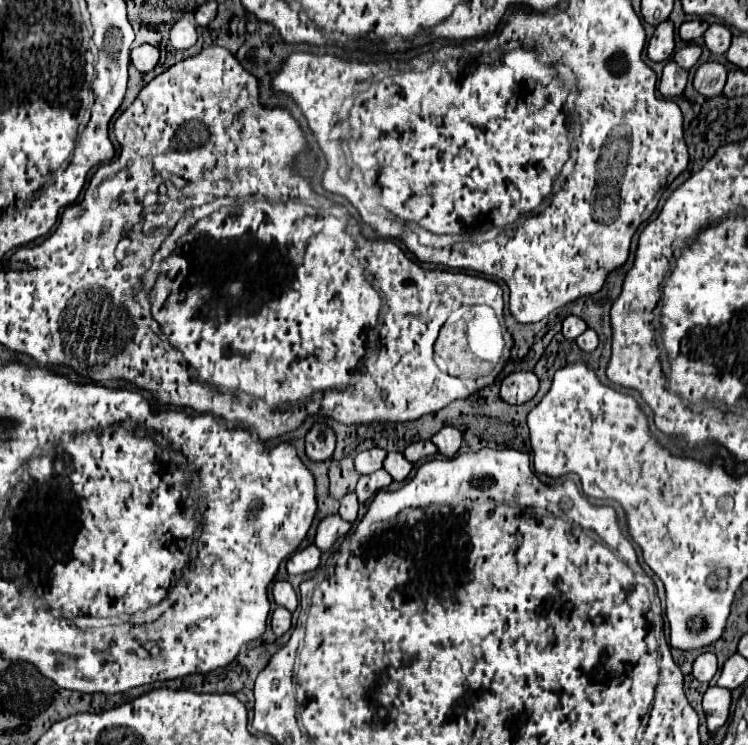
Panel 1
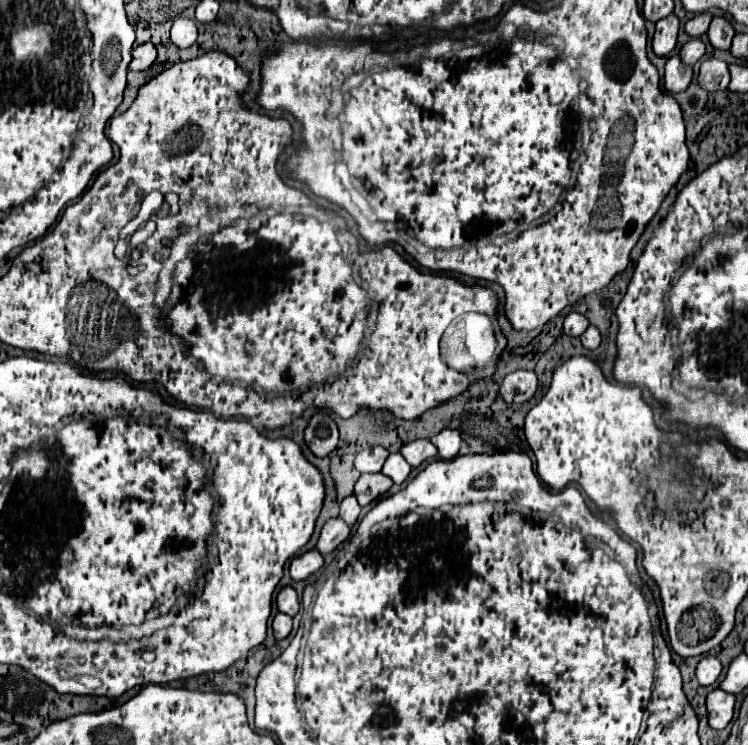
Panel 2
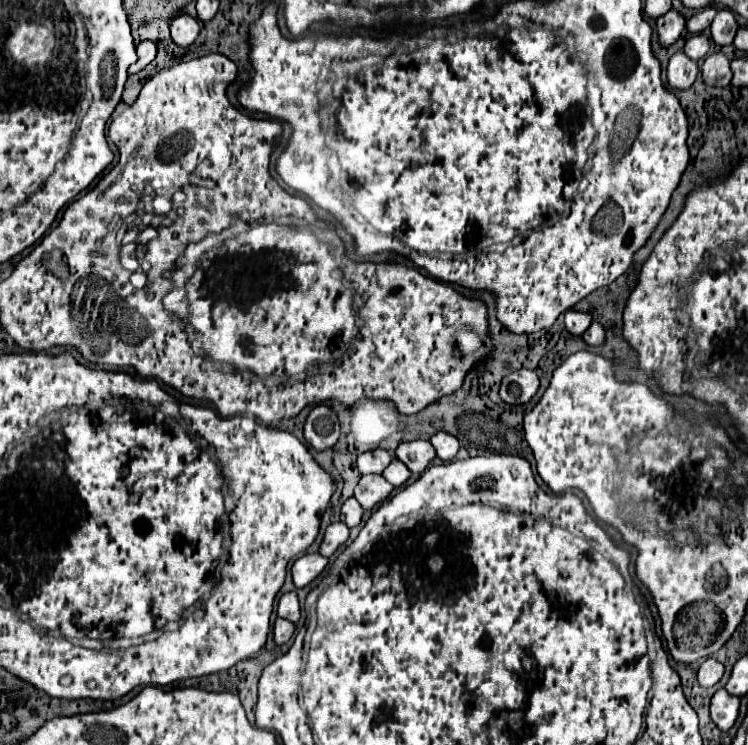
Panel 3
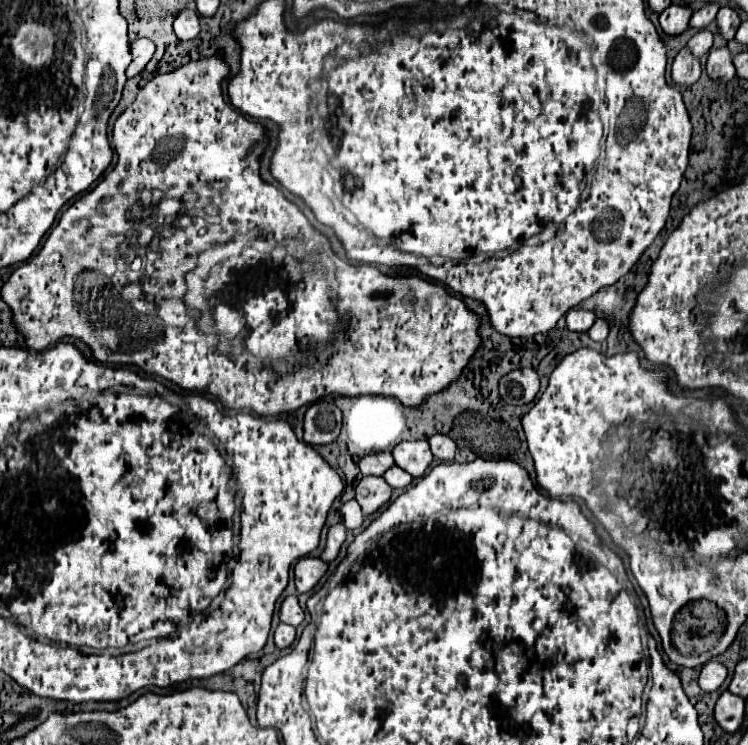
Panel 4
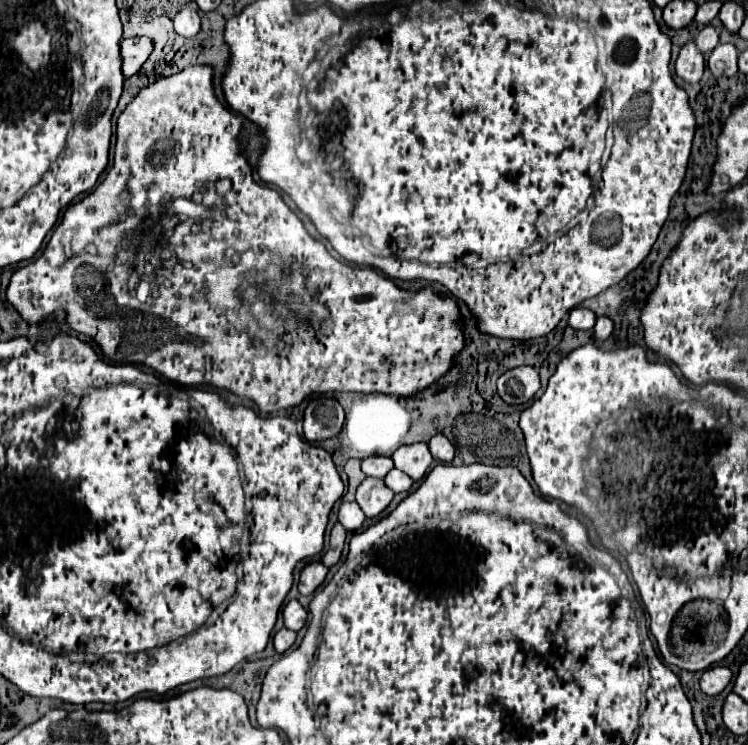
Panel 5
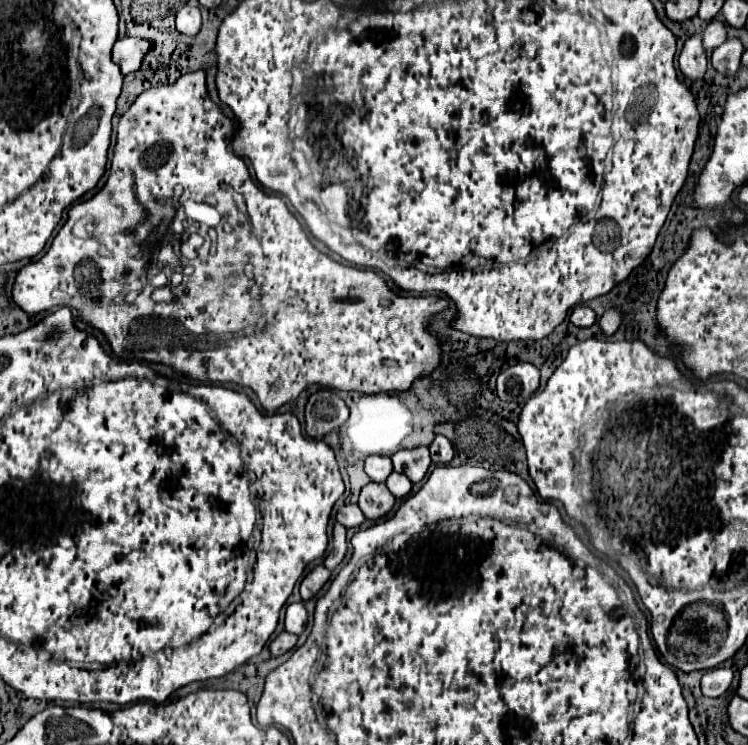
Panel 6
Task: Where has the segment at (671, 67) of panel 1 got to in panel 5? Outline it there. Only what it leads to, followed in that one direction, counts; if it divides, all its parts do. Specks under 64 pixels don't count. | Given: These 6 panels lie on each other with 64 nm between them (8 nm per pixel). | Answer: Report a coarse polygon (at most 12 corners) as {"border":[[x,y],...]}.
{"border":[[694,42],[682,46],[676,76],[696,84],[704,72],[704,56]]}

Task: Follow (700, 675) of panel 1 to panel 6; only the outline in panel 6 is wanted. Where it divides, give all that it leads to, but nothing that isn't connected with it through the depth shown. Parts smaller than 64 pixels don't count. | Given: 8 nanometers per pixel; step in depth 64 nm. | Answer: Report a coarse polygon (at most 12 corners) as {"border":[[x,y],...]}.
{"border":[[712,668],[702,676],[702,694],[722,696],[732,684],[730,668]]}

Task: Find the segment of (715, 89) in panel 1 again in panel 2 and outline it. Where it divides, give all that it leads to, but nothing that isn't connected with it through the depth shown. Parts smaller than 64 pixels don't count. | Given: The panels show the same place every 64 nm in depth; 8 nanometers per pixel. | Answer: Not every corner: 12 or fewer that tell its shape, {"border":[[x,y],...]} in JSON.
{"border":[[712,58],[700,64],[700,88],[726,90],[726,62]]}

